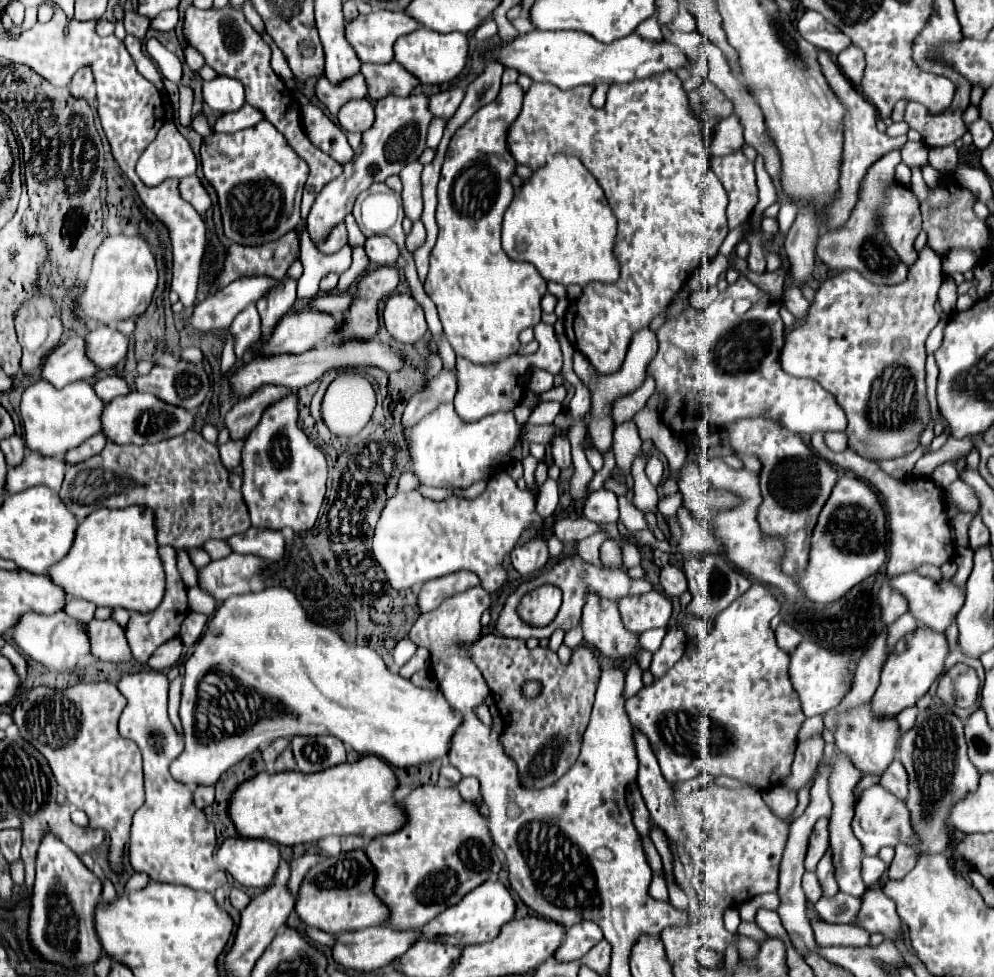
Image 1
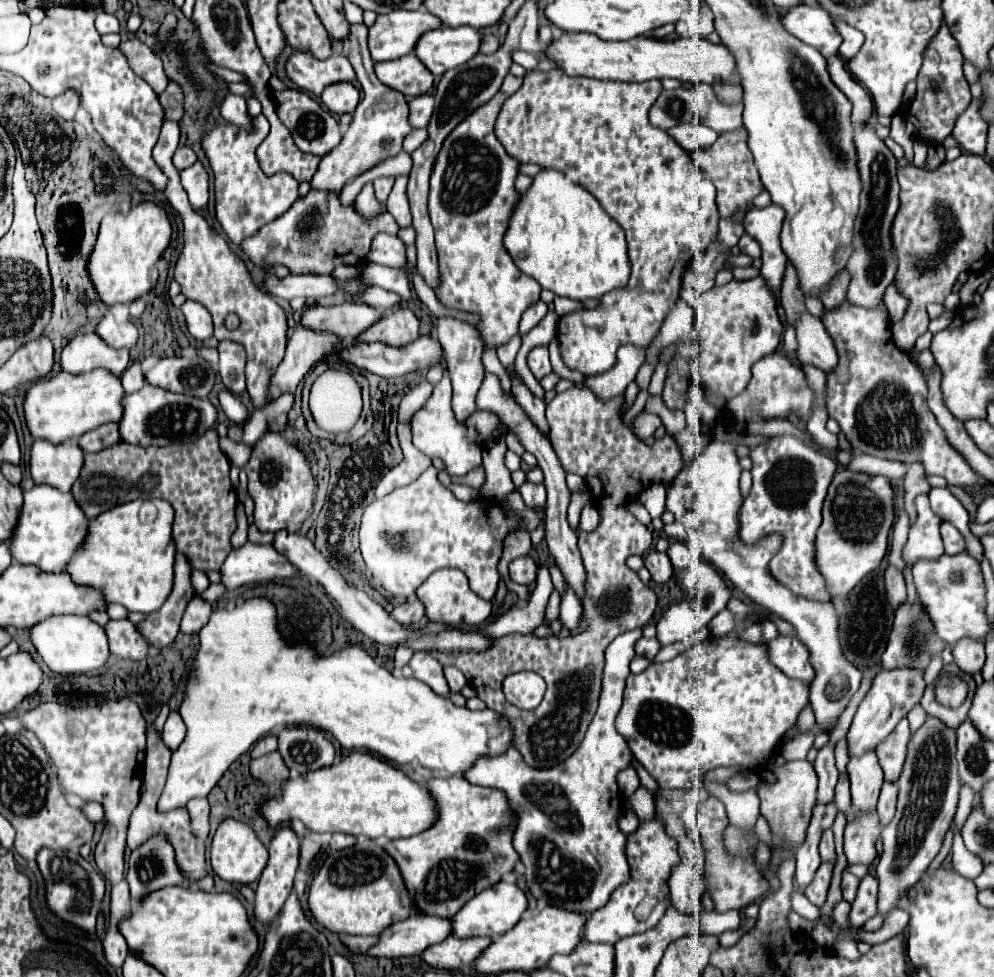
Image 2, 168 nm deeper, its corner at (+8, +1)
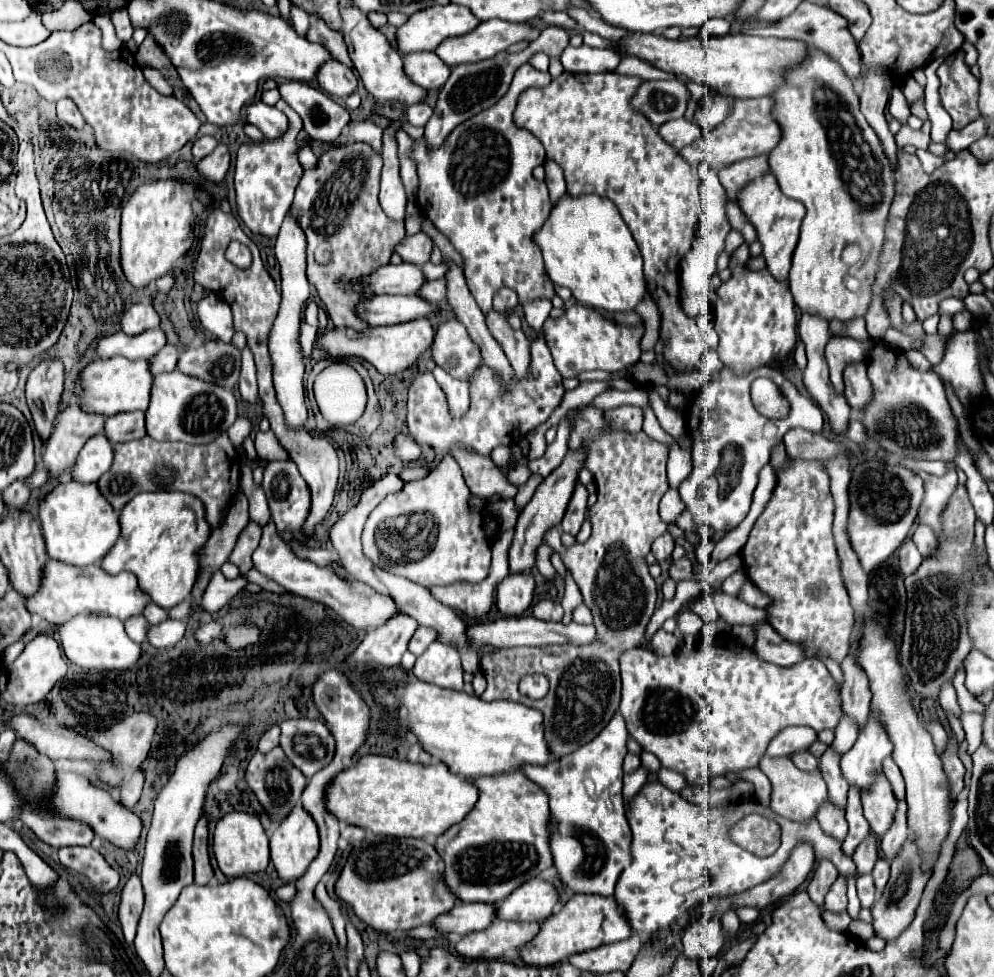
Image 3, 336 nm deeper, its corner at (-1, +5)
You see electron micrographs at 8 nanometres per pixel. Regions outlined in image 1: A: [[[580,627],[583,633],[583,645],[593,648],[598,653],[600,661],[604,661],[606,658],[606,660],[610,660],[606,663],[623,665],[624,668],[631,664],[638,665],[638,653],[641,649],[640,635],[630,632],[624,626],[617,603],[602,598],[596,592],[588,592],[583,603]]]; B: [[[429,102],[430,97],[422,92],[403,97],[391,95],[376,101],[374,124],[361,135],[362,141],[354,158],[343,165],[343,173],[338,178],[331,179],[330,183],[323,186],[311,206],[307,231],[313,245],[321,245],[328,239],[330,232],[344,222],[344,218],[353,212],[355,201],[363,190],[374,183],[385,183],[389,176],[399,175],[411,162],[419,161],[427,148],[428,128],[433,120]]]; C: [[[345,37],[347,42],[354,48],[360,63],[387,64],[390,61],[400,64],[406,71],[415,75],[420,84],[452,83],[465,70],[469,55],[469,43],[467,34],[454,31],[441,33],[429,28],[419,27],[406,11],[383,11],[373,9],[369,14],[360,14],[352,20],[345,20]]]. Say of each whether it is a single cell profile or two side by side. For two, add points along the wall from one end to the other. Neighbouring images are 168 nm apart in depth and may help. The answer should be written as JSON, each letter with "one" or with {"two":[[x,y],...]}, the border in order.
{"A":"one","B":"one","C":{"two":[[418,26],[410,33],[401,35],[393,43],[393,60]]}}

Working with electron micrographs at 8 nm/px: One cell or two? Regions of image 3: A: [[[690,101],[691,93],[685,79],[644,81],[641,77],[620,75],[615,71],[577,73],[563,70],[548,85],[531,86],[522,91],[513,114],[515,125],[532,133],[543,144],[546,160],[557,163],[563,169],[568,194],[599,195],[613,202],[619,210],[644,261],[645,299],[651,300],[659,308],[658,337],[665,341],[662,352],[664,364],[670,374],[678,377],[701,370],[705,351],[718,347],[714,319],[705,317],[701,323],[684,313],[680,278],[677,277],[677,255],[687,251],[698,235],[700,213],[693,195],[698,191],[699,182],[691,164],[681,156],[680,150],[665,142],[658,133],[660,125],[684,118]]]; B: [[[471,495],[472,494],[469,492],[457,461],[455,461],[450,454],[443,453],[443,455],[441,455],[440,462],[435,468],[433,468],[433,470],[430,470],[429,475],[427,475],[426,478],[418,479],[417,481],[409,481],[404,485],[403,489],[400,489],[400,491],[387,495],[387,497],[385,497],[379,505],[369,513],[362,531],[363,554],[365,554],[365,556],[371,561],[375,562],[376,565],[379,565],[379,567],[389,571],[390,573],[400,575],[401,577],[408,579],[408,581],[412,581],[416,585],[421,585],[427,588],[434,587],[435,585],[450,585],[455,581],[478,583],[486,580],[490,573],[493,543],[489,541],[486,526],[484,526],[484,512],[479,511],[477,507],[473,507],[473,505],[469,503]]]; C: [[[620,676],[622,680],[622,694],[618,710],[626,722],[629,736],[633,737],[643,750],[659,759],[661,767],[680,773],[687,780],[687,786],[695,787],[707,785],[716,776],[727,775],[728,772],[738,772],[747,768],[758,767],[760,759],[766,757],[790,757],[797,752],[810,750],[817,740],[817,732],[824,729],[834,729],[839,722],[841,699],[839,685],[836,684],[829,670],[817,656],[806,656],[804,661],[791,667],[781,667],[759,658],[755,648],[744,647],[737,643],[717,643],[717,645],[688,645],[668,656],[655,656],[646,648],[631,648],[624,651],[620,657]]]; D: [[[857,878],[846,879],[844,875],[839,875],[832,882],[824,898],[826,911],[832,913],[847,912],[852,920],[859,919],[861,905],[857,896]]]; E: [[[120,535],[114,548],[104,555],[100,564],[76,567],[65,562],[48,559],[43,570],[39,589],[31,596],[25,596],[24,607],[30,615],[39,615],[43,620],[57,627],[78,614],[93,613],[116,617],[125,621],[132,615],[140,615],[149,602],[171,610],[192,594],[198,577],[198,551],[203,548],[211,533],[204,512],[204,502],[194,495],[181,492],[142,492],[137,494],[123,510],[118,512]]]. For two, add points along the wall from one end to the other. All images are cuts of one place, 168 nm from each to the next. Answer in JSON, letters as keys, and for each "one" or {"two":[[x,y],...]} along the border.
{"A":{"two":[[644,81],[631,98],[631,103],[657,128]]},"B":"one","C":{"two":[[816,732],[812,727],[804,724],[787,726],[768,743],[763,751],[764,755]]},"D":{"two":[[847,879],[846,895],[846,911]]},"E":{"two":[[100,564],[109,574],[129,571],[135,577],[138,587],[152,601]]}}

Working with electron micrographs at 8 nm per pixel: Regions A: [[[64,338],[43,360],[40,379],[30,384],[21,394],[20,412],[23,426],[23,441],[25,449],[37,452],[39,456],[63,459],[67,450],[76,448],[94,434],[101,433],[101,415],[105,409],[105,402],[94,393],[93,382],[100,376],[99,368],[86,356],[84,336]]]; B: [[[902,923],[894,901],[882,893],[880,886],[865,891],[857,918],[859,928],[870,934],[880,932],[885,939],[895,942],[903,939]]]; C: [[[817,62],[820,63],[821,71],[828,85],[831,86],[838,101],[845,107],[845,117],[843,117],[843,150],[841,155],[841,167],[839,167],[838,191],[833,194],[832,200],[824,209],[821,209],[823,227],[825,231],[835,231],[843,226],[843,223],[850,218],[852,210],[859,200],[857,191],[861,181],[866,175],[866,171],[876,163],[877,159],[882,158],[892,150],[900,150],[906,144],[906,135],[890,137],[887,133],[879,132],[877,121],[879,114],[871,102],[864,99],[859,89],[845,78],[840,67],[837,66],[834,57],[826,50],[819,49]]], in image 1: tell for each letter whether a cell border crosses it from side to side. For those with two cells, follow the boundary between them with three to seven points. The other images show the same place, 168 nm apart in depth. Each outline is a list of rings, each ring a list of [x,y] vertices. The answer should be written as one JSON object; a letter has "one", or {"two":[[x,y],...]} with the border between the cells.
{"A":{"two":[[41,379],[56,387],[61,387],[79,379],[91,381]]},"B":"one","C":"one"}

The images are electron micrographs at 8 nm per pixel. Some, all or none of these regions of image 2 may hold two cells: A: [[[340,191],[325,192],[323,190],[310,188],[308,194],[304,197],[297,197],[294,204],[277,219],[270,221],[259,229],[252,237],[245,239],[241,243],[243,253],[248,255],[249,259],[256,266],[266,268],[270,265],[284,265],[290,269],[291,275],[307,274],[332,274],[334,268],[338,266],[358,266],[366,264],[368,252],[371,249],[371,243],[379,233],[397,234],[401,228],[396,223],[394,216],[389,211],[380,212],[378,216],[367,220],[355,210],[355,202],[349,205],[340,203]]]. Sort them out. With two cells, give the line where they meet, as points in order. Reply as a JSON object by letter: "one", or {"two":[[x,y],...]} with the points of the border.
{"A":"one"}

